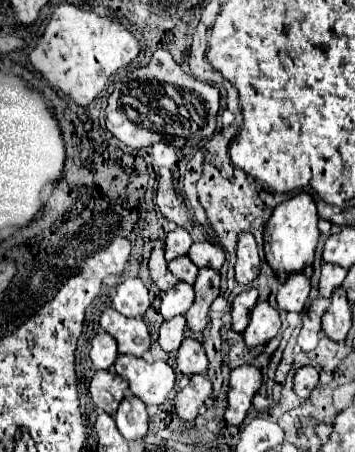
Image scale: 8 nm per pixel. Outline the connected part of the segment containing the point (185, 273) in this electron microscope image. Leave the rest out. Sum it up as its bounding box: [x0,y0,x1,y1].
[169,256,199,284]

